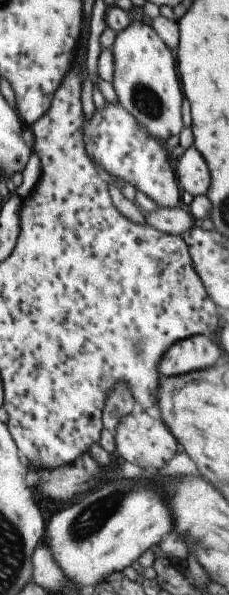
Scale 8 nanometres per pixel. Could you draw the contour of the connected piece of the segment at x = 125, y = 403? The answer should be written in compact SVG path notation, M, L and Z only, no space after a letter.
M116 382L114 388L108 392L101 414L101 426L114 432L120 418L137 409L134 398L128 392L128 386L124 382Z

